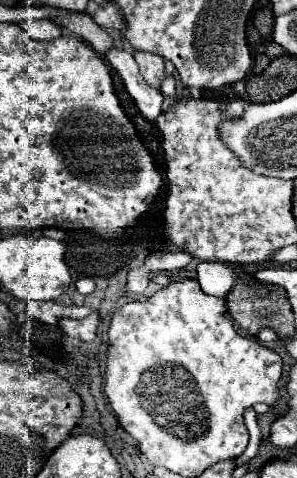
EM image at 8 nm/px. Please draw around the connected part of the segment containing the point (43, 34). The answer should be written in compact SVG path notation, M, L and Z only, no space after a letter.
M29 20L29 22L21 22L21 26L35 40L43 40L45 42L45 40L55 40L55 38L61 36L61 28L57 28L49 20Z

